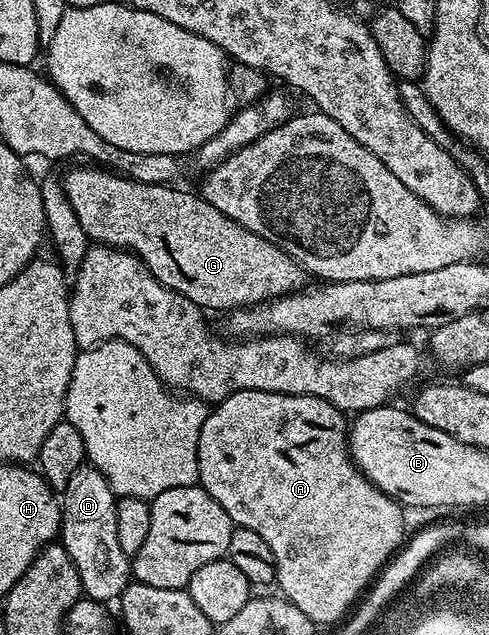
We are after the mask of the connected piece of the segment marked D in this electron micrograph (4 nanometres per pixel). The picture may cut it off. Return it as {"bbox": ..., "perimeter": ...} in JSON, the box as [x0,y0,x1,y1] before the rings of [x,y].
{"bbox":[59,465,132,604],"perimeter":[[[91,465],[79,467],[62,491],[59,538],[66,553],[70,553],[70,561],[74,561],[74,569],[78,569],[81,592],[102,604],[107,604],[108,599],[119,600],[132,579],[130,556],[122,553],[122,545],[118,545],[117,498],[106,477]]]}

